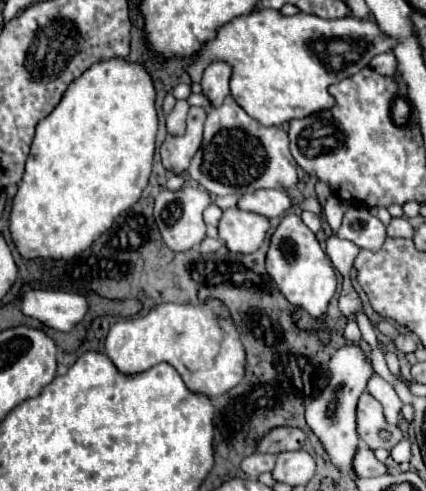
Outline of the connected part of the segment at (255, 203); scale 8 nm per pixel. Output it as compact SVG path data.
M272 188L272 190L256 190L250 194L244 194L238 206L242 210L258 212L266 218L276 218L276 216L284 216L292 208L292 200L286 190Z

